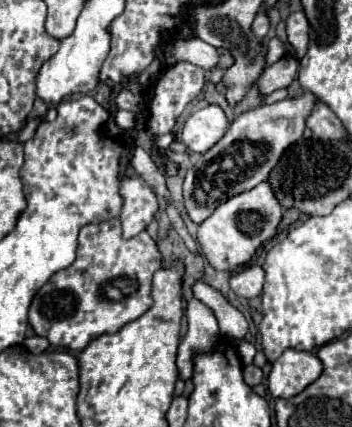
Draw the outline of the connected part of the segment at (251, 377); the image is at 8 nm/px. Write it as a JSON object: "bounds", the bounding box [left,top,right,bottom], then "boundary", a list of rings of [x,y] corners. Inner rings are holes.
{"bounds":[244,365,262,387],"boundary":[[[246,365],[244,367],[244,381],[250,387],[256,387],[258,383],[262,383],[262,371],[256,365]]]}

